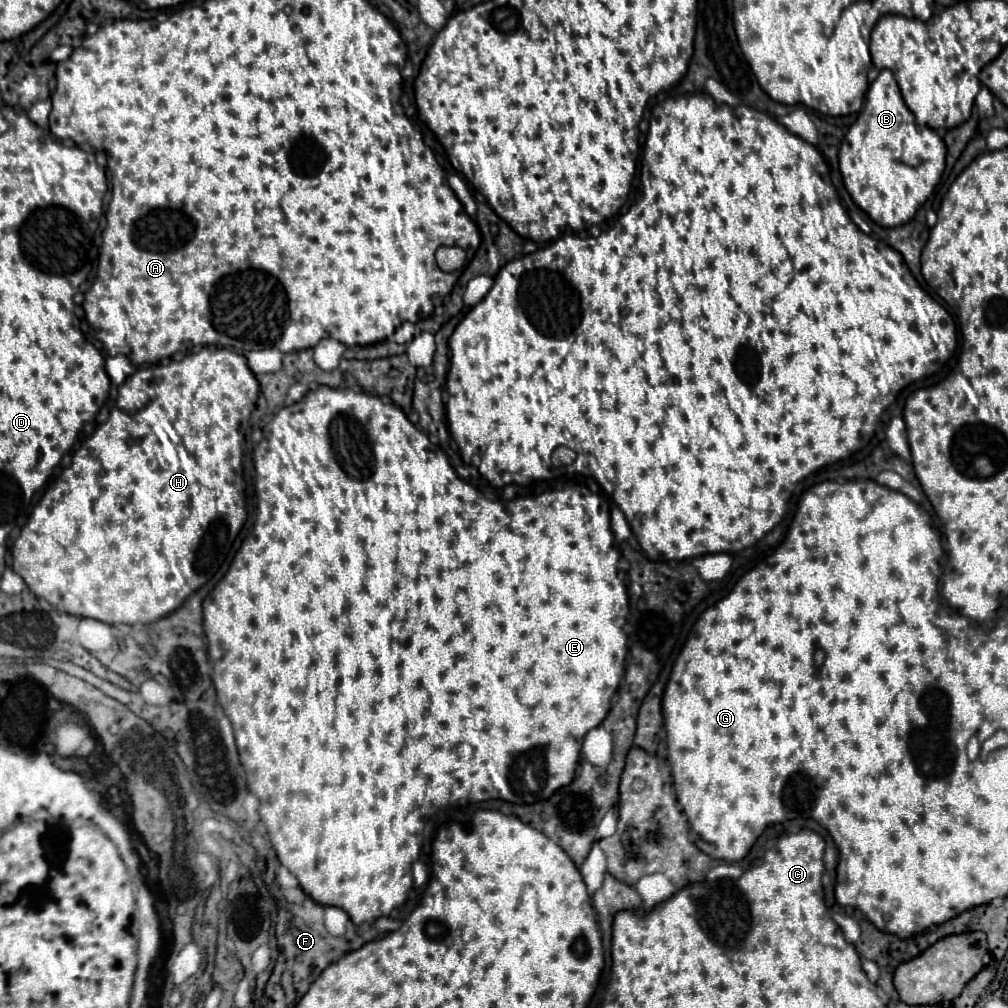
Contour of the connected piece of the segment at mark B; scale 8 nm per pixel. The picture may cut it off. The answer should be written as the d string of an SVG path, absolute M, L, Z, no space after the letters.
M882 70L866 92L866 104L840 146L840 172L852 200L880 226L906 224L938 184L946 146L926 124L918 124L906 108L890 70Z

